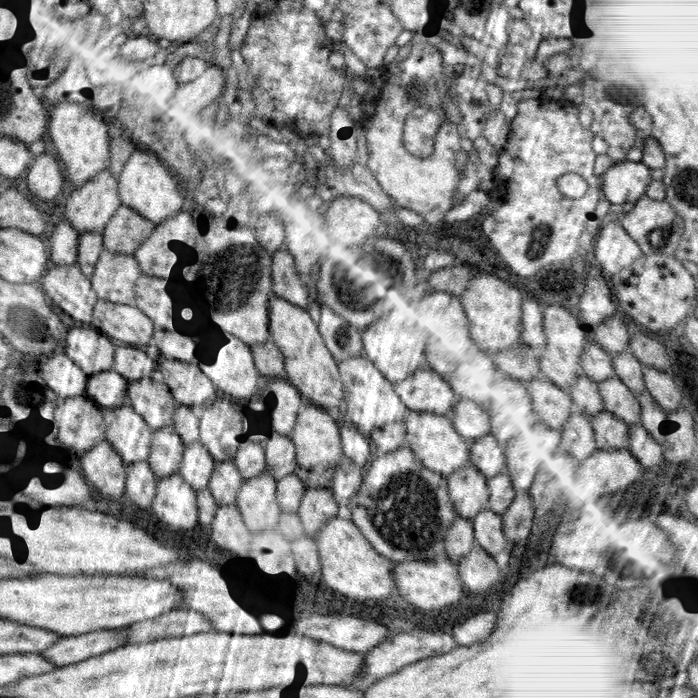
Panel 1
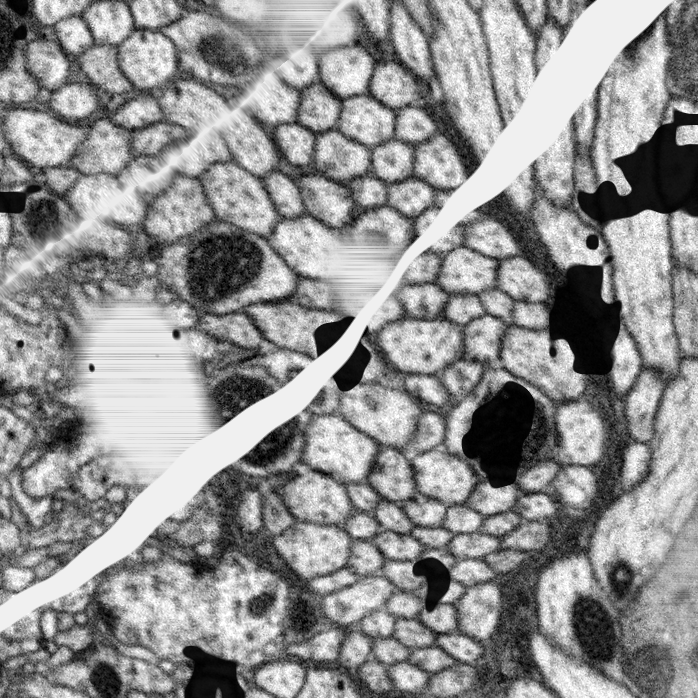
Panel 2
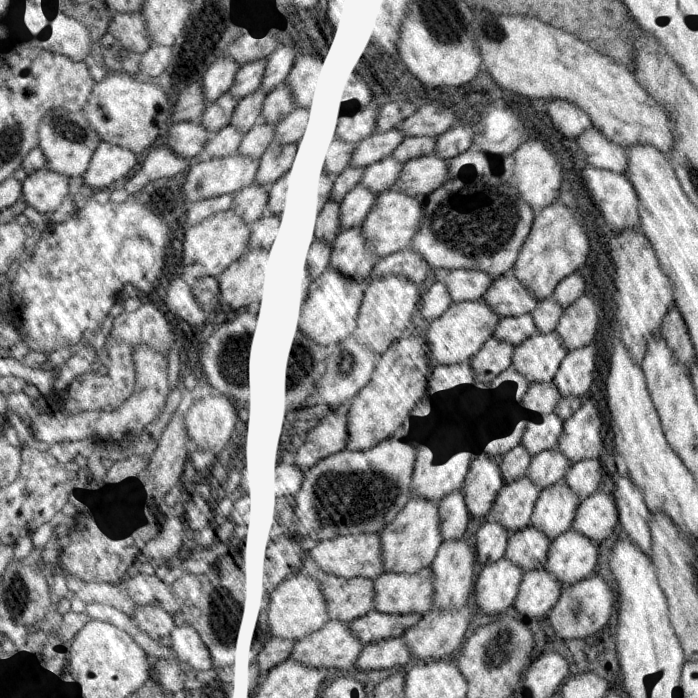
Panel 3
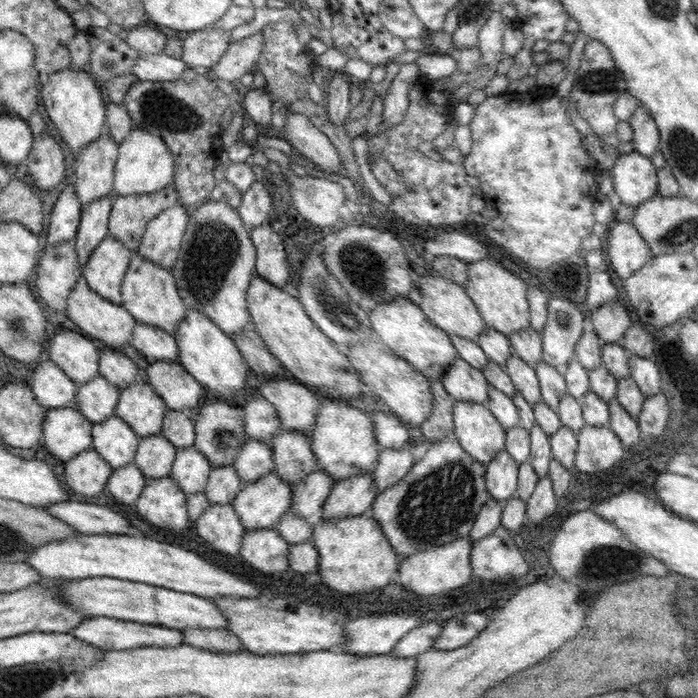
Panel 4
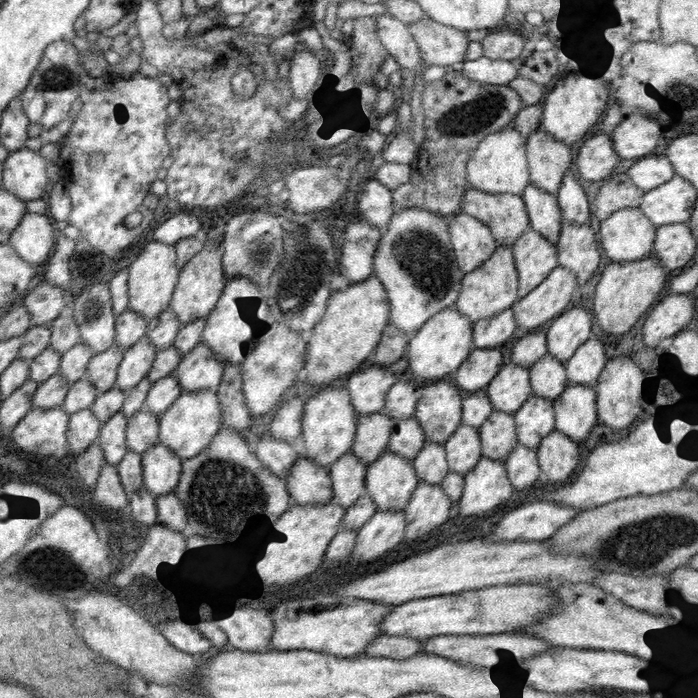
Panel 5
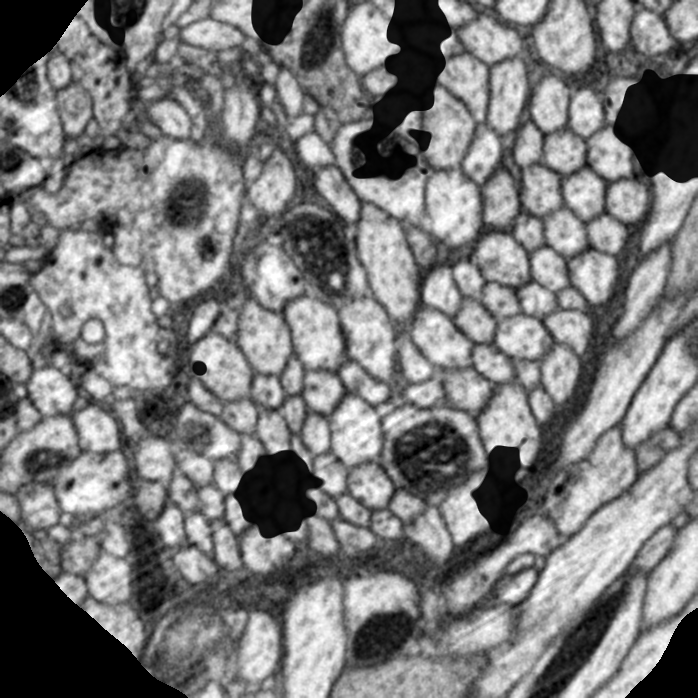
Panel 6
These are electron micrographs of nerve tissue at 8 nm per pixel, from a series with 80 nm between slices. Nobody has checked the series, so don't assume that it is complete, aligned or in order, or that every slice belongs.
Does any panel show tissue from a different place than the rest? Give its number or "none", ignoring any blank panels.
none

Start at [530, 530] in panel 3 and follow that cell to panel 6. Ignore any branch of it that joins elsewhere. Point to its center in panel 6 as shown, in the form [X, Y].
[564, 151]

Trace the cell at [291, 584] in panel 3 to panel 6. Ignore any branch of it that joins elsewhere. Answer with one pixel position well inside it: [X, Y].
[370, 38]

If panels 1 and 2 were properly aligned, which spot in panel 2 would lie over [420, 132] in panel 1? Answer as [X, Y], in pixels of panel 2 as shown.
[105, 471]

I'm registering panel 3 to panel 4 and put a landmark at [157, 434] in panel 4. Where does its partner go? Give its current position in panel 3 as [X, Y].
[524, 482]

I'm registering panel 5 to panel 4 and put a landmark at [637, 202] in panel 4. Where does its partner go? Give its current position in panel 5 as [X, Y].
[25, 198]

